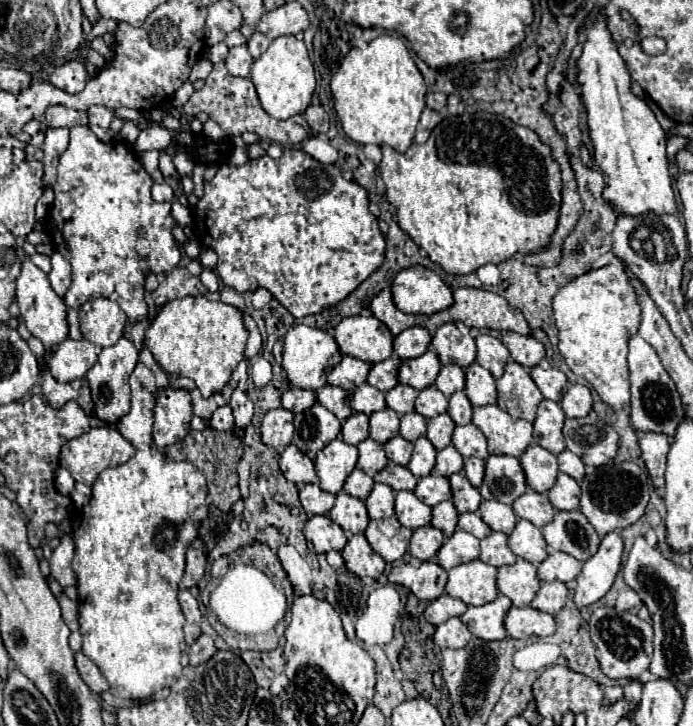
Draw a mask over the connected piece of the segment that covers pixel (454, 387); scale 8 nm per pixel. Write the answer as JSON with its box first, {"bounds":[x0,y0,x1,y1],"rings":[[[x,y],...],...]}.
{"bounds":[436,364,466,396],"rings":[[[450,364],[444,366],[436,378],[436,388],[444,394],[444,396],[452,396],[458,390],[464,390],[464,382],[466,382],[466,374],[460,366]]]}

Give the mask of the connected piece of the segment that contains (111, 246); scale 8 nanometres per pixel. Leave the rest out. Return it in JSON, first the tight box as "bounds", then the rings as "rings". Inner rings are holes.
{"bounds":[52,126,182,322],"rings":[[[88,126],[70,128],[70,144],[66,152],[60,156],[58,178],[54,184],[54,208],[52,208],[52,224],[60,244],[64,246],[64,254],[72,264],[72,284],[64,296],[70,308],[78,308],[84,302],[106,296],[120,304],[120,308],[128,314],[130,322],[140,322],[148,314],[148,306],[144,302],[144,284],[148,274],[168,274],[178,266],[182,254],[180,246],[172,236],[172,228],[176,220],[170,214],[170,202],[154,202],[150,196],[154,180],[138,162],[134,152],[120,140],[100,142]],[[116,282],[128,282],[132,300],[124,300],[116,294]]]}

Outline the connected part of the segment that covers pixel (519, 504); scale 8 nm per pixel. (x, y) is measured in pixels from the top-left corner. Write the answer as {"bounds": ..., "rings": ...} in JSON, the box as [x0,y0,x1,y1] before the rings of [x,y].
{"bounds":[512,488,554,528],"rings":[[[528,488],[518,500],[514,500],[512,506],[514,506],[514,512],[518,518],[524,518],[538,528],[546,526],[554,518],[554,508],[552,508],[548,496],[534,492],[532,488]]]}

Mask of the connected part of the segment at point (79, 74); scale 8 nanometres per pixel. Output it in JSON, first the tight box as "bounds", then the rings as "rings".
{"bounds":[50,62,90,94],"rings":[[[66,62],[62,66],[58,66],[52,74],[50,74],[50,82],[60,88],[66,90],[70,94],[82,92],[82,88],[88,84],[90,76],[86,72],[86,66],[82,62]]]}

